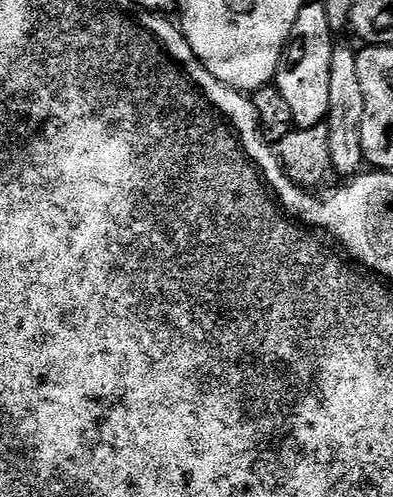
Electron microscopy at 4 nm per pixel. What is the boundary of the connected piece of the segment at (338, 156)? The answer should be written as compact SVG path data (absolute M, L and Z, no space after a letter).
M343 45L336 46L332 55L333 63L329 65L329 113L325 126L329 129L329 157L332 172L337 176L354 177L364 170L365 160L361 149L361 129L365 117L365 97L361 93L361 81L357 78L357 54Z

